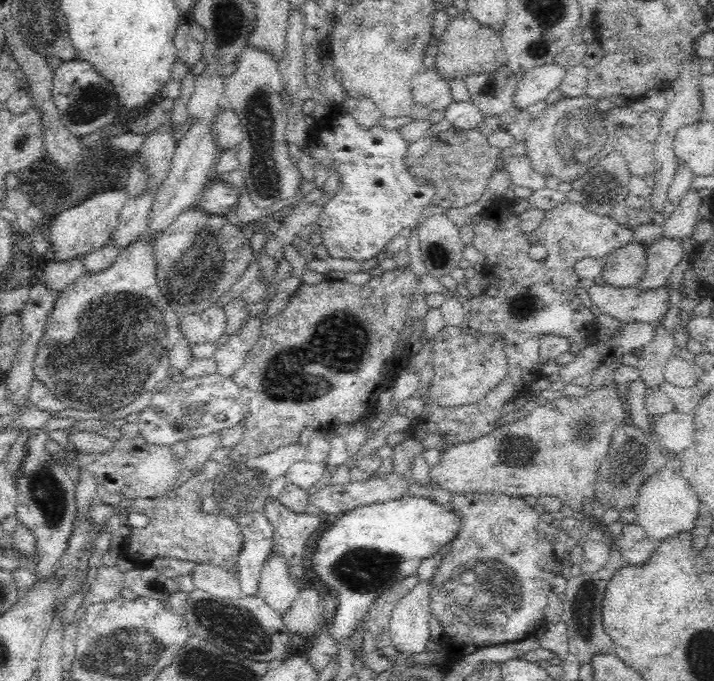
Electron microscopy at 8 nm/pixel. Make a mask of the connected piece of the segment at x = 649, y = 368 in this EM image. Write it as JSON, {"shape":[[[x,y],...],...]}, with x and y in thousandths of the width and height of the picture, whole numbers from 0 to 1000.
{"shape":[[[922,473],[916,477],[917,496],[901,510],[898,527],[895,527],[894,543],[896,545],[898,557],[902,558],[906,570],[922,571],[922,567],[930,561],[930,539],[936,527],[945,517],[944,493],[941,493]]]}

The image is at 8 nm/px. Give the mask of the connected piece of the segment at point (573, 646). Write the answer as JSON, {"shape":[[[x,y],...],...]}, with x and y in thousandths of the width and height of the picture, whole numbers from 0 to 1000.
{"shape":[[[860,808],[846,834],[829,843],[814,841],[810,846],[793,849],[790,869],[784,869],[789,883],[786,912],[794,919],[797,956],[810,966],[814,975],[828,975],[835,960],[859,957],[860,946],[854,934],[849,931],[843,913],[843,884],[849,860],[857,852],[860,840],[877,830],[878,825],[873,815]]]}

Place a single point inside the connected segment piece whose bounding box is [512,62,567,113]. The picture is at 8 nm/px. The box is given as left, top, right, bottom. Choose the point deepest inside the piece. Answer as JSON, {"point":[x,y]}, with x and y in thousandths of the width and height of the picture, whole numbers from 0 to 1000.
{"point":[749,125]}

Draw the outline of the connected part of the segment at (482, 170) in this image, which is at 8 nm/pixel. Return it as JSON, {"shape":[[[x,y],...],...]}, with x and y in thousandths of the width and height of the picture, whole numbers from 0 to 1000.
{"shape":[[[636,185],[611,197],[602,220],[571,241],[571,253],[580,261],[592,261],[606,270],[605,301],[646,305],[667,297],[679,283],[686,260],[695,248],[702,219],[683,210],[683,201],[672,186],[647,191]]]}

